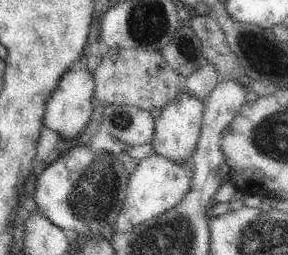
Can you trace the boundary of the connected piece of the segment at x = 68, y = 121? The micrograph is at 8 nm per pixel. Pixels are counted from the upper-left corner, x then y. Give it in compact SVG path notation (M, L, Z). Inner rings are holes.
M85 65L82 69L66 71L52 97L47 101L43 125L58 131L59 135L66 139L72 139L74 135L79 135L91 120L95 106L95 87L95 75L91 74Z

